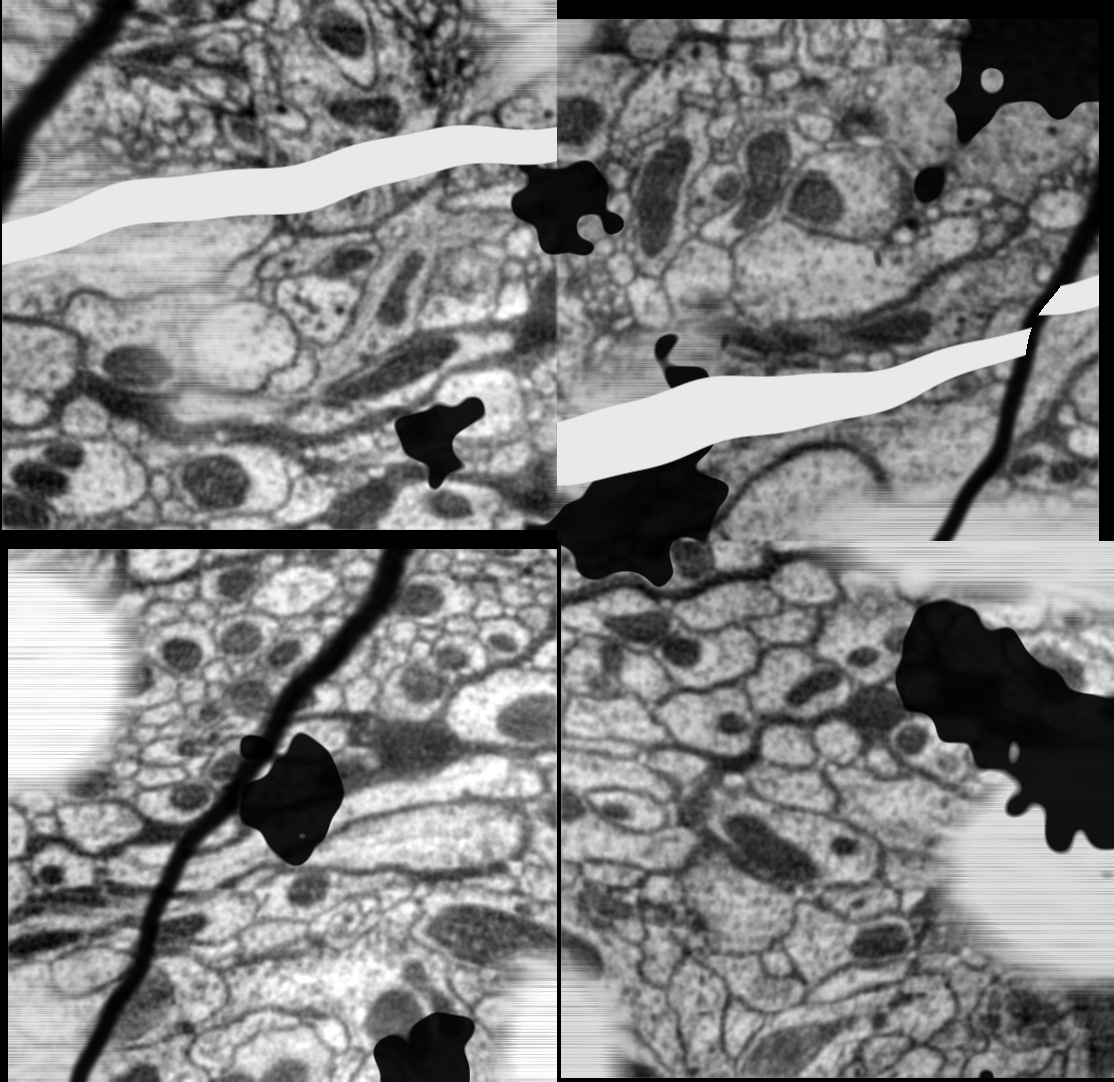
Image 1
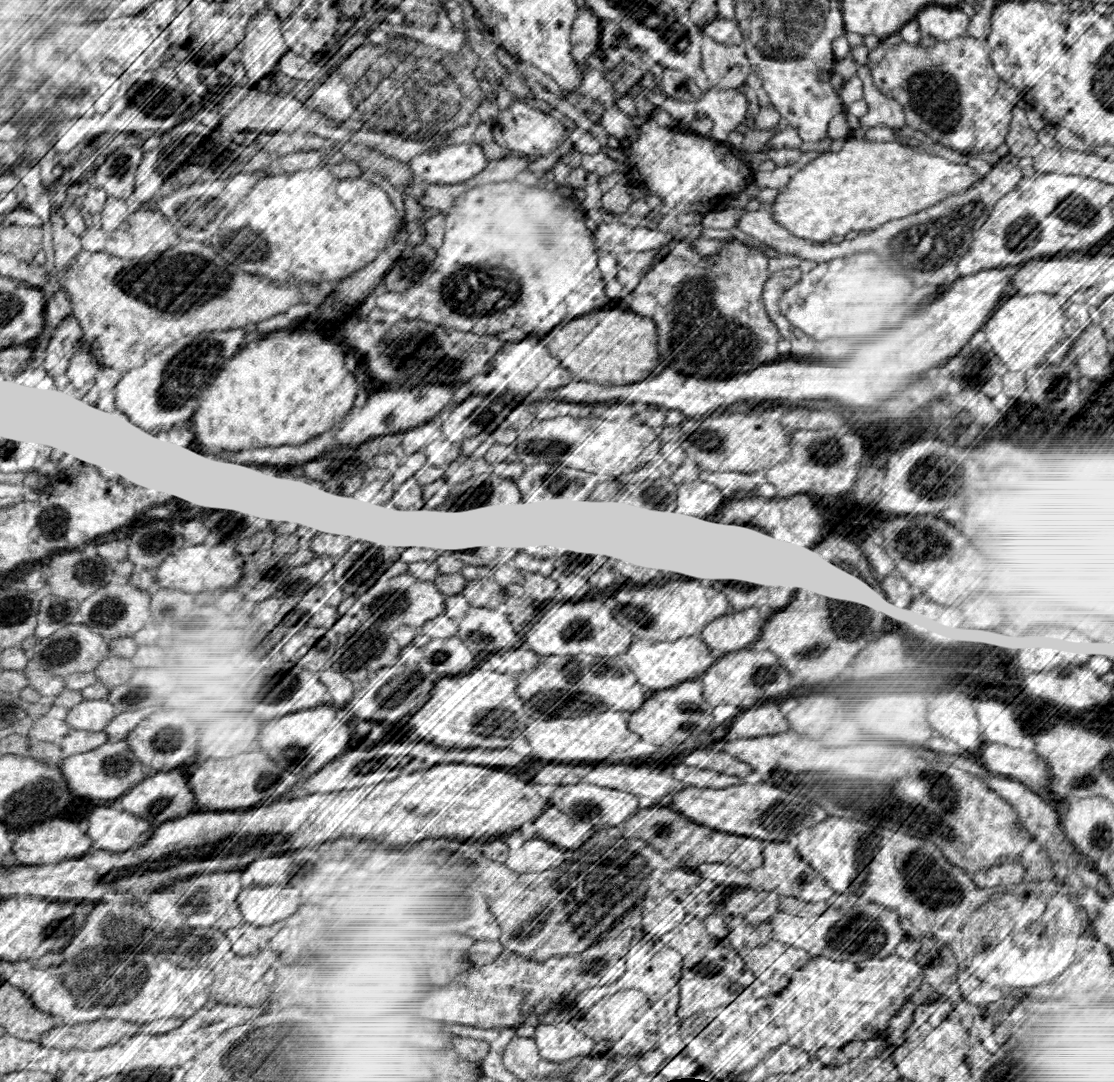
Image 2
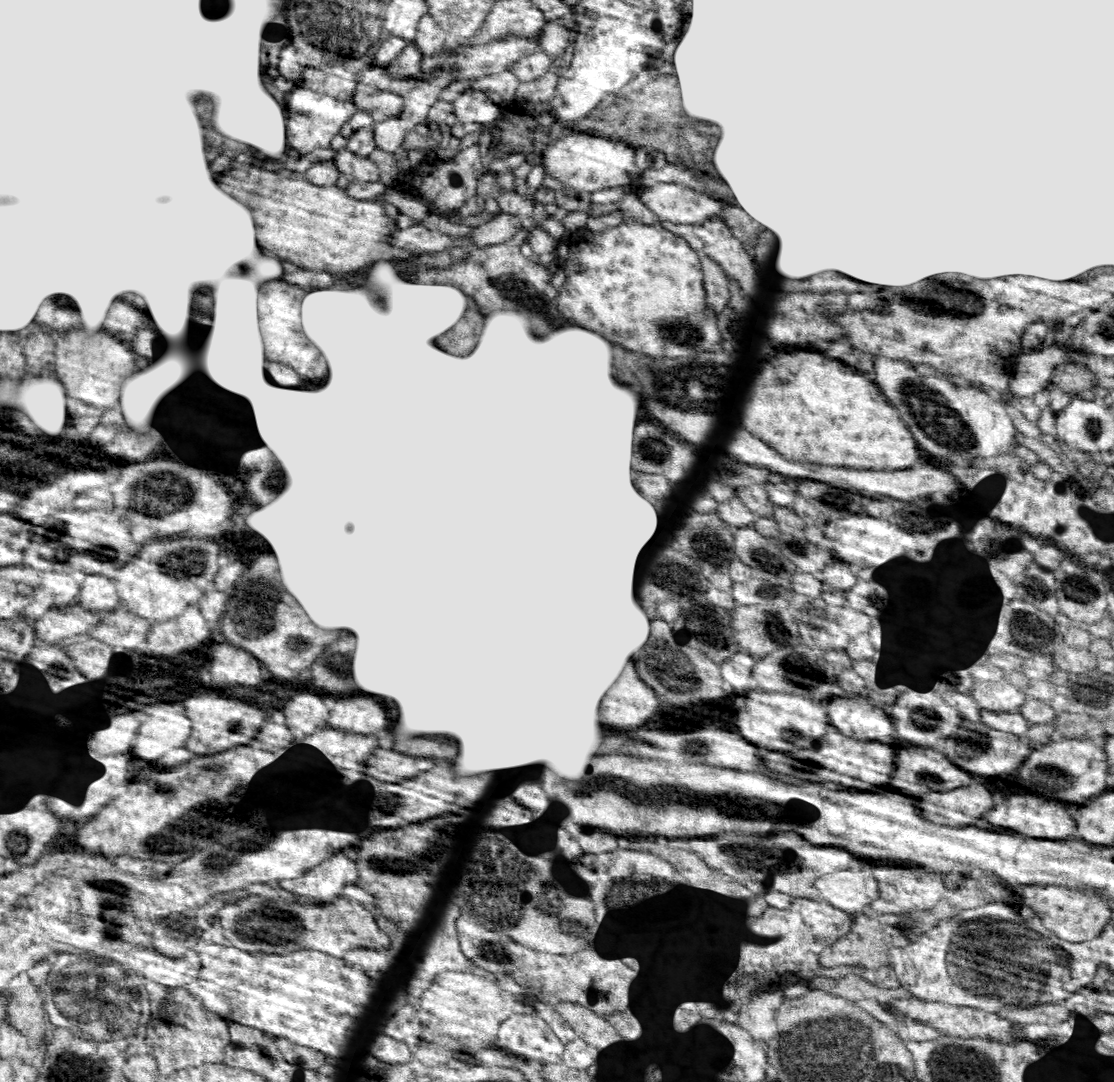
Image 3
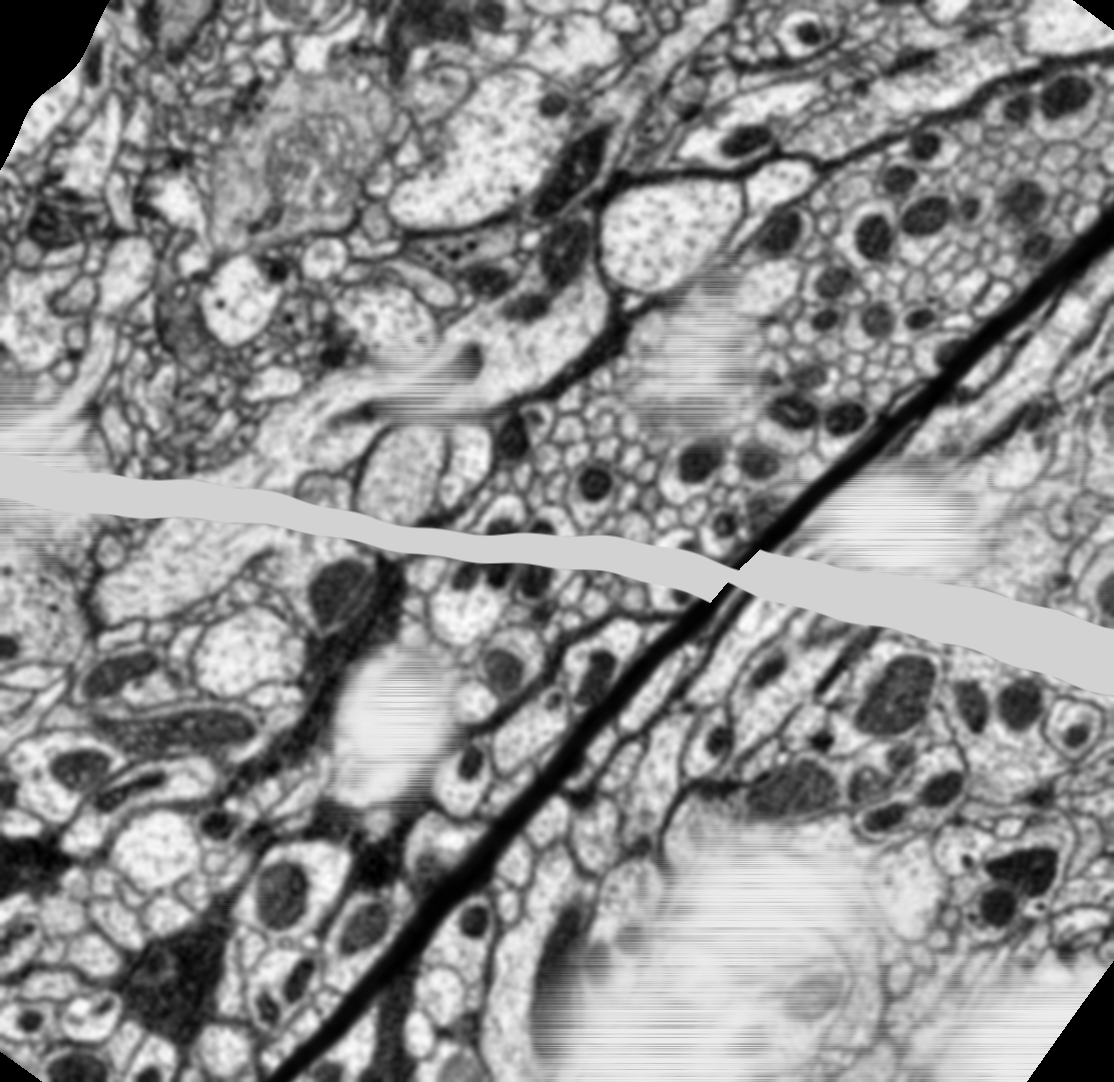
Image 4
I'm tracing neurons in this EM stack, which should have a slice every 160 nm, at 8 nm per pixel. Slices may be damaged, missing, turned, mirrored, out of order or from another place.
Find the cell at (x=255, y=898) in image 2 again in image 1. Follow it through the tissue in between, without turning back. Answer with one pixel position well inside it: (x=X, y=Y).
(x=224, y=914)

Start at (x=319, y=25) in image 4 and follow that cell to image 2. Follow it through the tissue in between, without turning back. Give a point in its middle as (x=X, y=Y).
(x=263, y=46)

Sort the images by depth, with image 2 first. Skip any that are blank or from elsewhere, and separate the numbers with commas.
2, 3, 4, 1

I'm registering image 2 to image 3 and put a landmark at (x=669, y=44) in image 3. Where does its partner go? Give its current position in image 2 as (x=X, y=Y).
(x=473, y=8)

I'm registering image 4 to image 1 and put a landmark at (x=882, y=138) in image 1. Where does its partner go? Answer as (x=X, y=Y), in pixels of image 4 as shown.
(x=358, y=101)

